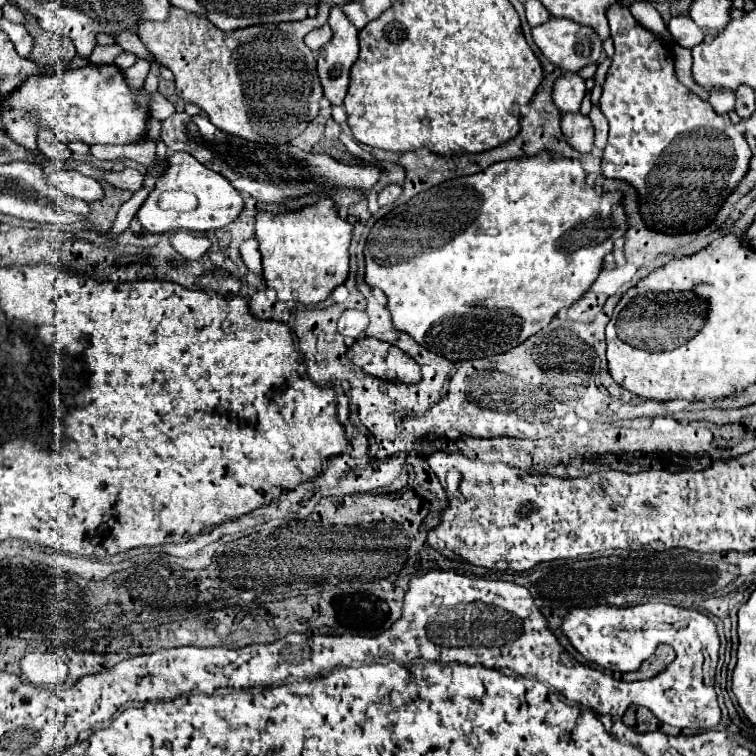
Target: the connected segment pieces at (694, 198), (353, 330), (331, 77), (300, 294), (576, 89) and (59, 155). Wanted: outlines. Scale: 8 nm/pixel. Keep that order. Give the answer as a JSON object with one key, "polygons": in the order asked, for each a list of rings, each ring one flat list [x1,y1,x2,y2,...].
{"polygons":[[[612,3,606,7,606,17,610,21,610,29,612,29,612,39,614,39,614,47,616,47,616,53,612,57,612,67,608,69,606,73,606,81,604,81,604,91,602,91,602,97,600,97,600,109,602,113,606,115,608,123,610,123,610,137,608,137,608,145,604,149,604,155,602,155,602,175,604,177,612,177,612,179,624,179,628,181,630,185,634,185,638,189,638,195,640,195,640,213,644,217,644,221,654,227,654,229,660,229,660,231,666,231,666,233,684,233,684,231,698,231,702,227,706,227,706,223,712,221,714,213,720,209,720,205,726,201,726,197,732,193,732,189,740,183,740,179,744,177,744,173,748,171,748,163,750,163,750,147,744,139,744,135,734,127,734,123,730,121,730,117,724,113,716,113,712,109,712,105,708,101,702,101,696,93,692,93,688,87,684,87,676,73,674,73,674,55,672,51,662,43,660,37,656,37,652,31,644,29,634,17,632,13,626,9,626,7,620,7,618,3]],[[348,309,338,319,338,333,344,335,344,337,358,339,366,331,366,327,368,327,368,315,366,315,366,311]],[[332,7,330,9,330,19,328,25,332,29,332,39,318,51,318,77,324,87,324,95,328,97,330,103,342,105,344,97,348,93,348,83,350,83,350,69,354,61,358,59,360,45,358,45,358,29,352,25,352,21,346,17,342,7]],[[332,197,320,199,296,211,270,213,258,211,256,239,260,243,264,279,270,289,278,293,278,301,318,303,324,301,338,285,342,285,350,271,350,241,354,225,338,215]],[[564,73,554,83,554,103,562,113,578,113,580,103,586,95,586,79,578,73]],[[40,127,38,129,38,135,36,135,36,141,38,141,38,149,56,165,64,165,66,159,72,159,72,153,70,149,60,143,52,131,48,131,48,127]]]}

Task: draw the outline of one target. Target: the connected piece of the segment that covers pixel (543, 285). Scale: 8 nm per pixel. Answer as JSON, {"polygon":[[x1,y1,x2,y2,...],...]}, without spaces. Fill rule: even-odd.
{"polygon":[[544,151,536,157,518,157,508,159,490,165,486,171,468,175,468,177,456,177,450,181,444,181,424,193,418,193,408,203,394,207,388,215,378,219,368,235,366,241,366,277,364,281,370,287,382,289,388,297,388,311,392,315,394,327,398,331,408,333,414,337,422,347,428,351,442,355,446,359,458,361,458,359,478,359,478,357,492,357,498,353,504,353,520,343,524,343,534,333,542,331,560,309,568,309,572,303,576,303,596,281,598,273,602,271,604,257,614,249,614,243,622,239,630,227,628,213,622,205,624,195,620,191,596,191,594,187,584,183,584,169,578,159,568,159,554,155,550,151]]}

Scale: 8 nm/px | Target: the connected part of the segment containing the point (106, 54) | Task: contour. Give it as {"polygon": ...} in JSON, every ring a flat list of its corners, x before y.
{"polygon":[[96,45,90,55,90,61,92,63,112,63,120,53,122,53,122,49,118,45,110,45,110,47]]}

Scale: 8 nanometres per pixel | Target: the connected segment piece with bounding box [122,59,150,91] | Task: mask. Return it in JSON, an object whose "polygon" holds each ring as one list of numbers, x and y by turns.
{"polygon":[[138,59,136,65,132,65,130,69,124,69,122,73,124,73,128,85,134,87,136,91,140,91,142,85,144,85,144,79,148,75,148,69,150,69,150,61,148,59]]}

